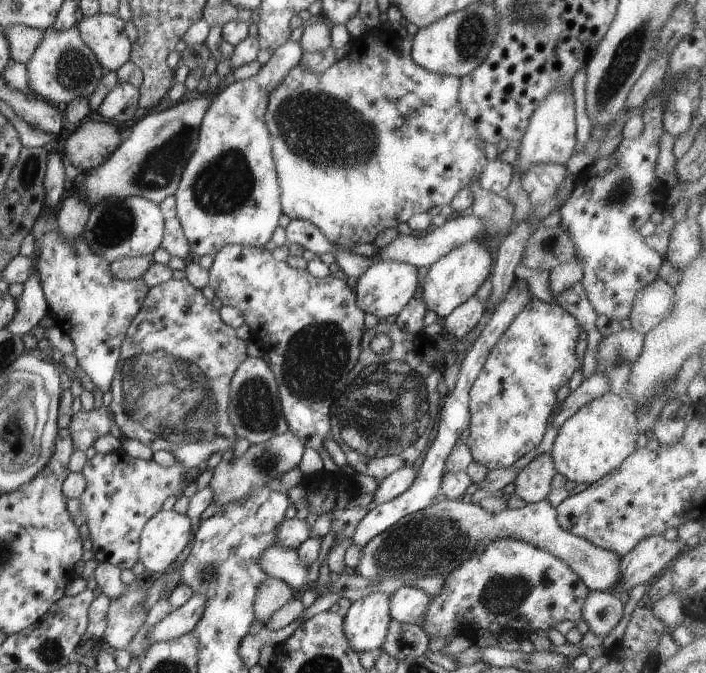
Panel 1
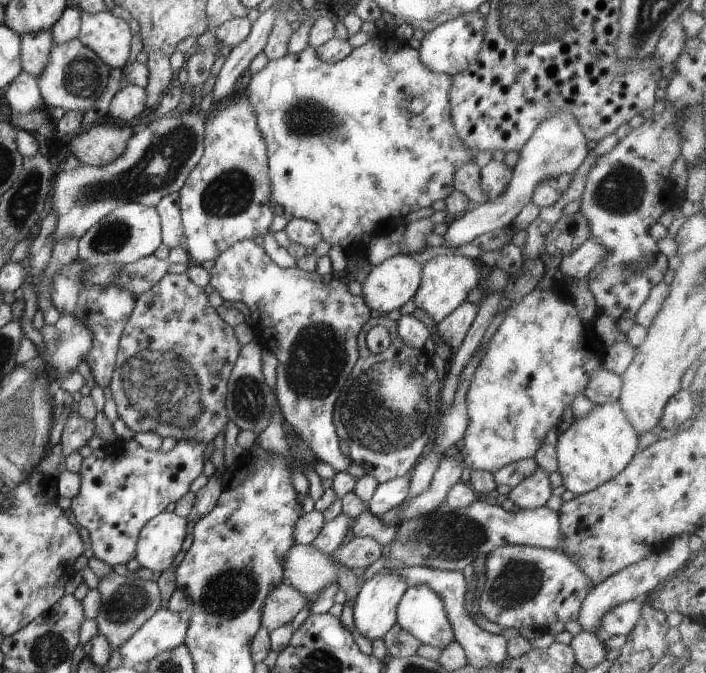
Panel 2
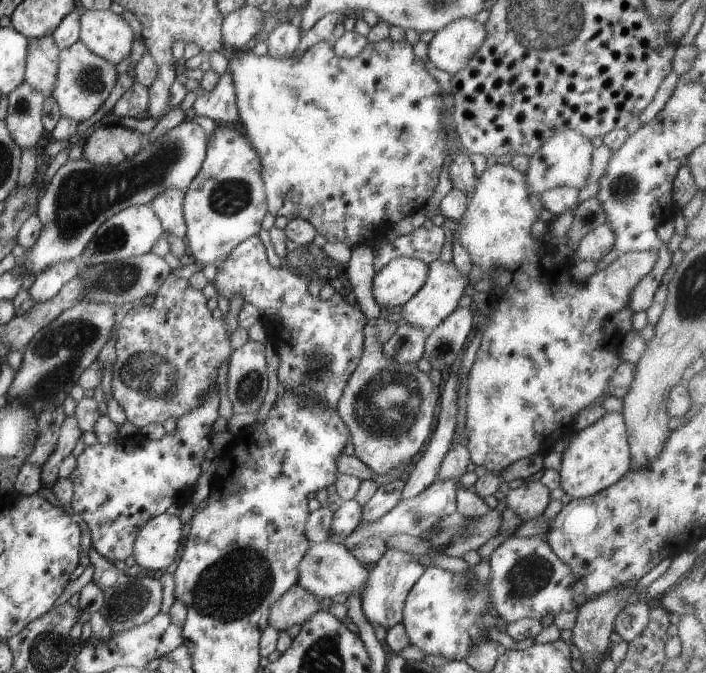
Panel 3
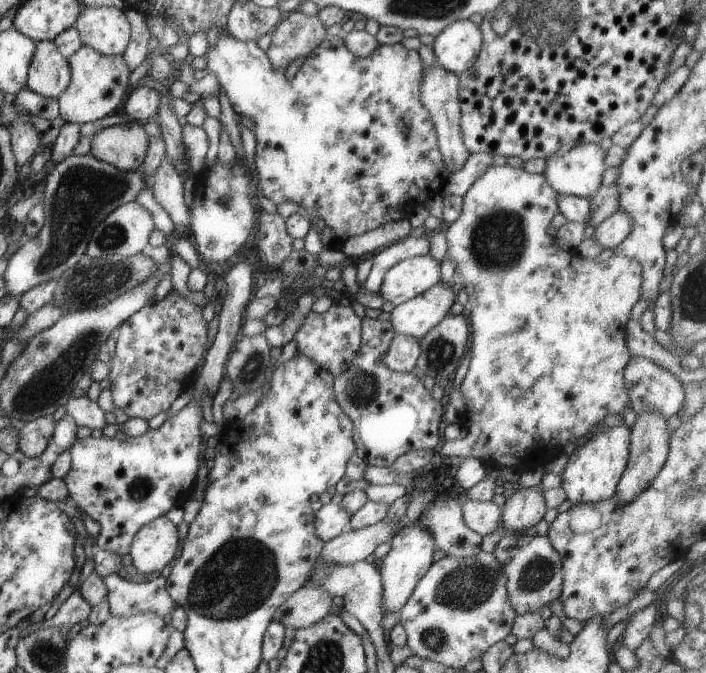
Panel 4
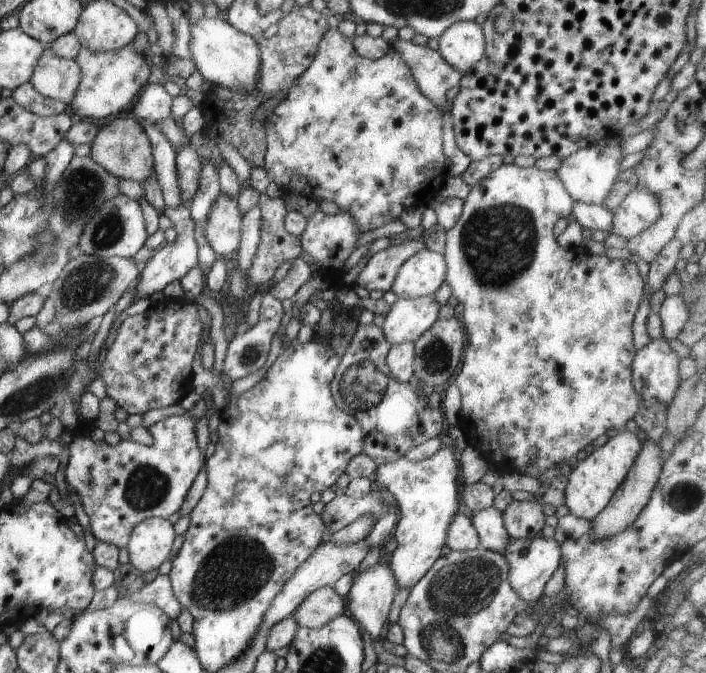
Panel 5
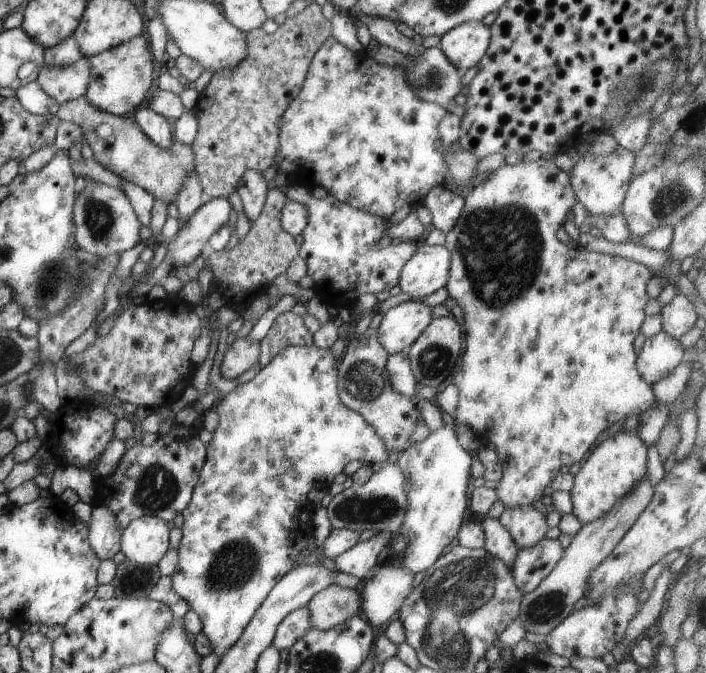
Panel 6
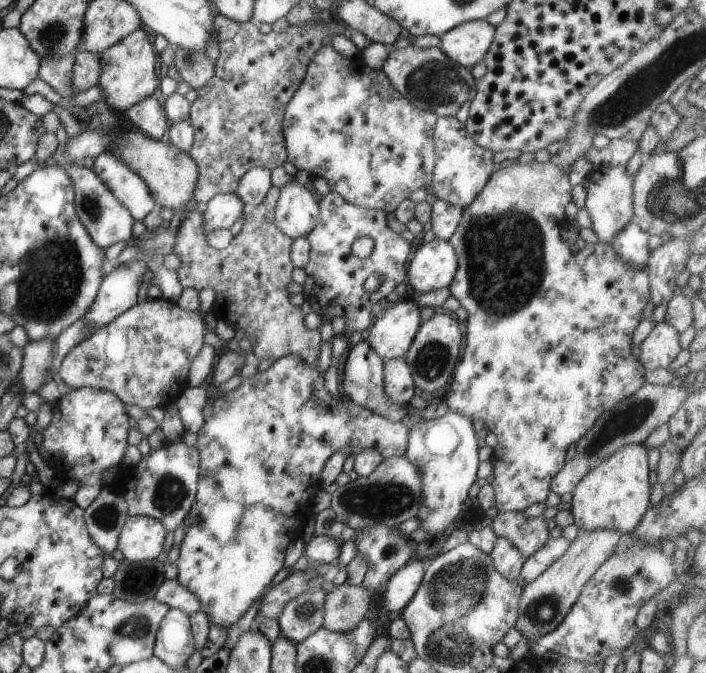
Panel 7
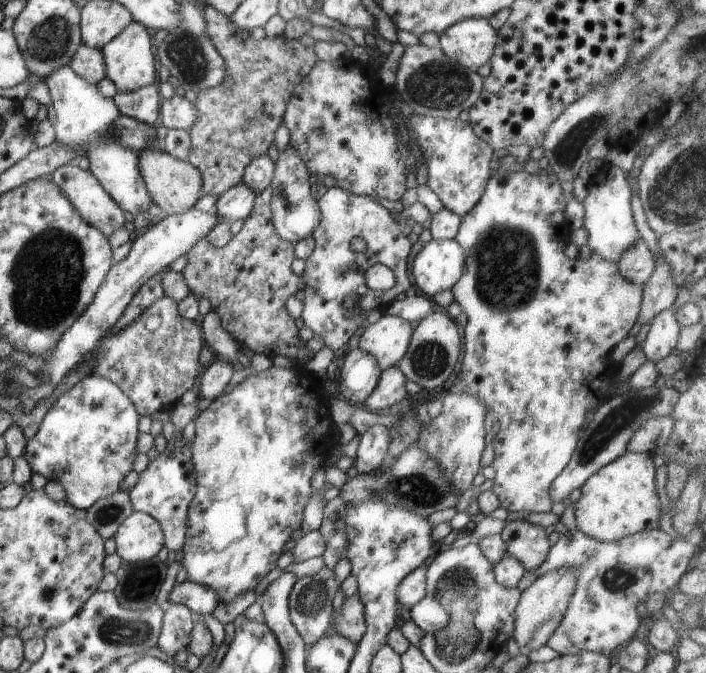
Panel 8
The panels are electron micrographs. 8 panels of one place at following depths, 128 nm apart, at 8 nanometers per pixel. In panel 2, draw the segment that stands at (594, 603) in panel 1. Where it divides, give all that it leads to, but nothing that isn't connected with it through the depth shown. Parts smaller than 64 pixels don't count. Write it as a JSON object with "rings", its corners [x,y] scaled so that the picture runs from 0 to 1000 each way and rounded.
{"rings":[[[885,893],[861,906],[854,914],[847,938],[841,939],[847,952],[854,957],[865,945],[887,944],[898,932],[908,900],[909,897],[899,893]]]}

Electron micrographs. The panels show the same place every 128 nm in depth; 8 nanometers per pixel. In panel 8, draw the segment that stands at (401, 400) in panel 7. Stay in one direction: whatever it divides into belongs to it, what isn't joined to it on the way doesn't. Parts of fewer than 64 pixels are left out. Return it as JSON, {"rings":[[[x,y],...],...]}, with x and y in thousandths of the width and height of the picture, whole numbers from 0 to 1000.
{"rings":[[[562,542],[538,553],[534,572],[523,588],[514,594],[511,606],[525,614],[548,612],[552,603],[568,596],[574,587],[574,559],[565,551]]]}

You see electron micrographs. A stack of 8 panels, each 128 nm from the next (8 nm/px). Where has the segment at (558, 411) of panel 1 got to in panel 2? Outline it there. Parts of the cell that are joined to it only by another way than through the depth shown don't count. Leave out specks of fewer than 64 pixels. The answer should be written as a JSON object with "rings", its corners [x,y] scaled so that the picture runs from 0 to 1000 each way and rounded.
{"rings":[[[848,547],[833,562],[829,577],[824,579],[826,588],[850,602],[856,597],[874,594],[878,587],[880,560],[860,548]]]}

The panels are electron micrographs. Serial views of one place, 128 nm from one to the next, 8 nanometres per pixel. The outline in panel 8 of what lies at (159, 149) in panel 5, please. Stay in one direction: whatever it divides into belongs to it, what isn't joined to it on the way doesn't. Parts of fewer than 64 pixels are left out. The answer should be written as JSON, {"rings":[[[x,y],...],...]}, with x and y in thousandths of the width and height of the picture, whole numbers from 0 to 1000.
{"rings":[[[222,125],[200,128],[187,137],[163,137],[159,144],[170,171],[204,184],[224,184],[228,155]]]}

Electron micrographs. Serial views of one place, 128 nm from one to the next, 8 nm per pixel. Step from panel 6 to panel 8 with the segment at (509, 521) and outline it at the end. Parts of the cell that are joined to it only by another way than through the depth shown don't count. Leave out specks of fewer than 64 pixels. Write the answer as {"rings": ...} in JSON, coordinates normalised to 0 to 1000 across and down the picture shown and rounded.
{"rings":[[[749,773],[715,774],[707,796],[712,799],[721,826],[729,829],[742,848],[761,844],[778,820],[779,810],[771,785]]]}

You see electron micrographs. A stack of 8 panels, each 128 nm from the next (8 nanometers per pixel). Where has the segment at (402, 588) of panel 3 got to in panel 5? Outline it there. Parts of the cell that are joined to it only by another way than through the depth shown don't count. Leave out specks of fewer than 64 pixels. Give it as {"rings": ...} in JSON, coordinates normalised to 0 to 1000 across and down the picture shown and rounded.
{"rings":[[[625,663],[622,667],[613,675],[613,678],[598,682],[595,685],[589,686],[581,686],[579,684],[575,684],[572,679],[565,679],[562,684],[558,684],[557,686],[550,686],[545,689],[541,689],[540,692],[535,692],[527,707],[525,712],[531,713],[534,718],[540,718],[544,724],[547,724],[547,728],[551,730],[557,737],[559,738],[561,749],[562,749],[562,759],[564,759],[564,774],[559,777],[558,788],[555,789],[555,798],[561,802],[561,813],[558,814],[557,820],[554,820],[552,829],[551,829],[551,847],[557,851],[558,863],[562,869],[562,880],[568,877],[569,874],[581,875],[591,868],[591,863],[608,847],[608,842],[619,832],[619,828],[623,826],[625,814],[627,814],[627,810],[630,810],[630,801],[632,801],[632,788],[633,780],[637,779],[640,774],[642,765],[647,762],[647,718],[650,718],[650,701],[649,701],[649,684],[644,684],[644,679],[642,676],[642,663]]]}

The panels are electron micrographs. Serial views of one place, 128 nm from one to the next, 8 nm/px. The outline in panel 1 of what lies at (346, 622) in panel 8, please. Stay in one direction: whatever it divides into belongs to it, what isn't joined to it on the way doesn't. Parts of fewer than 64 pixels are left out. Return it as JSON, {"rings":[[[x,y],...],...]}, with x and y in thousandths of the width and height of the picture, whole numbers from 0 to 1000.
{"rings":[[[375,857],[360,886],[360,920],[375,927],[378,918],[404,896],[412,895],[415,875],[390,857]]]}

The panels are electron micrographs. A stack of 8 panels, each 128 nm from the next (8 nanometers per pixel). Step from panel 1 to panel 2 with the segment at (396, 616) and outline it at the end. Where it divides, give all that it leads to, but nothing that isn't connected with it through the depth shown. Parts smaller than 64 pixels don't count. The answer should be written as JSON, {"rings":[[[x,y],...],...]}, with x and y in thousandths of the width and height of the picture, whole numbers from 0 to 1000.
{"rings":[[[578,871],[561,900],[561,926],[599,958],[626,966],[643,951],[623,884],[608,871]]]}

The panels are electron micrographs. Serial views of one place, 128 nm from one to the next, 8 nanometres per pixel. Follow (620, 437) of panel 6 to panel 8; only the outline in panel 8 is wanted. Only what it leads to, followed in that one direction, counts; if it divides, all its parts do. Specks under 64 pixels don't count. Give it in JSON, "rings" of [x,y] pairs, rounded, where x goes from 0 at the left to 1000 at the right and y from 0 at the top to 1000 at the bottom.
{"rings":[[[887,670],[864,689],[848,695],[846,701],[840,701],[826,716],[823,736],[813,747],[817,788],[846,804],[868,805],[902,790],[933,786],[936,758],[932,734],[928,728],[928,694],[919,676]]]}

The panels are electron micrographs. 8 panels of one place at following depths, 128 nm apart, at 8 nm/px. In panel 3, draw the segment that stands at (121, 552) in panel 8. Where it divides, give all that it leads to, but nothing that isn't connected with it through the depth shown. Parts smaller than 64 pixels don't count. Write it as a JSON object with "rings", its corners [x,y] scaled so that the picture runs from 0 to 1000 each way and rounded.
{"rings":[[[228,762],[204,776],[187,804],[187,826],[205,847],[229,851],[248,832],[258,805],[254,768]]]}

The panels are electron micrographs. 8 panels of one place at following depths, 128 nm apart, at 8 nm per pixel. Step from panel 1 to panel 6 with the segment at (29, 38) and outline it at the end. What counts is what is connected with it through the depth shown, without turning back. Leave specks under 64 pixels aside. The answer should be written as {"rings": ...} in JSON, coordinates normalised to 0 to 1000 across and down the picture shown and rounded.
{"rings":[[[115,82],[105,94],[91,100],[75,97],[61,97],[48,120],[58,129],[58,134],[82,156],[86,153],[112,146],[120,140],[126,122],[126,91],[125,85]]]}

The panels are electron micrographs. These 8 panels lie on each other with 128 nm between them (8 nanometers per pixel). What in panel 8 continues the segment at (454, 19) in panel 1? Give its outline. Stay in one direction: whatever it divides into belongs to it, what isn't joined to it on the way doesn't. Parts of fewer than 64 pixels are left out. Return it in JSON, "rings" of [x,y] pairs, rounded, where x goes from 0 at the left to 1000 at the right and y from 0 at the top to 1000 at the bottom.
{"rings":[[[659,27],[619,51],[623,74],[659,103],[676,105],[693,91],[703,65],[703,46],[690,28]]]}

